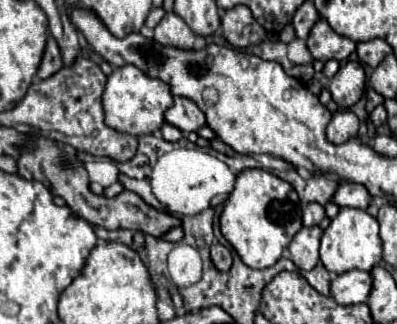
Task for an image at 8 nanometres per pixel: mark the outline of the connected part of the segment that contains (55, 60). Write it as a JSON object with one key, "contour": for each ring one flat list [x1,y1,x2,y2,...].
{"contour":[[49,35,47,37,47,47,45,47,45,53,43,53,43,59,41,59,41,65,37,69,37,77,39,79,47,79,47,77,55,75,61,67,63,67,61,51,59,51,55,39]]}

